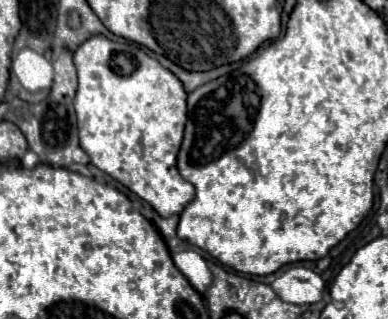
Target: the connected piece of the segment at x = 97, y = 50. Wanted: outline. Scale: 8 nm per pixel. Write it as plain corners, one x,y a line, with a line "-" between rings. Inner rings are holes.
103,34
87,38
73,56
79,86
75,96
77,128
81,148
89,154
91,162
135,192
139,198
149,202
155,212
163,218
179,214
183,206
193,198
195,188
179,176
177,152
183,140
183,128
187,122
187,92
183,82
155,58
147,56
145,50
135,42
113,42

